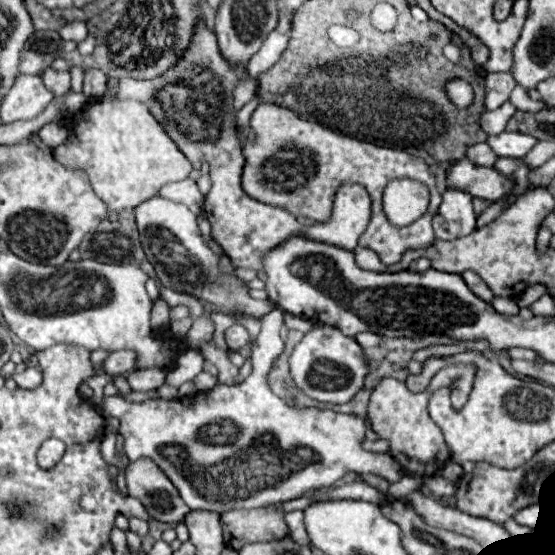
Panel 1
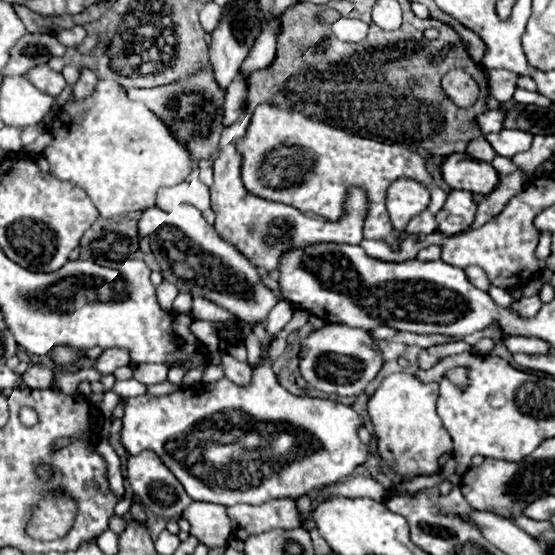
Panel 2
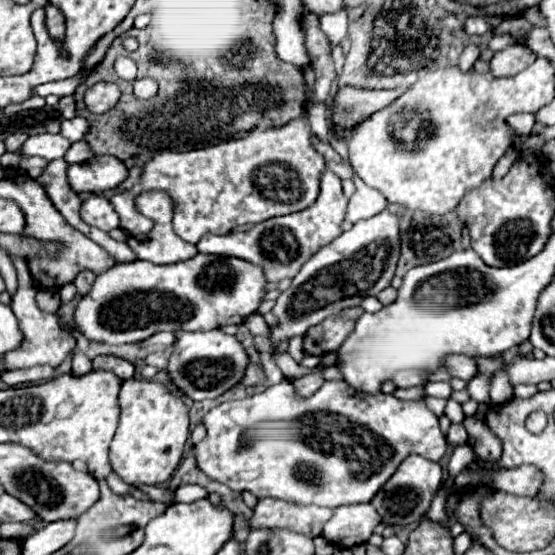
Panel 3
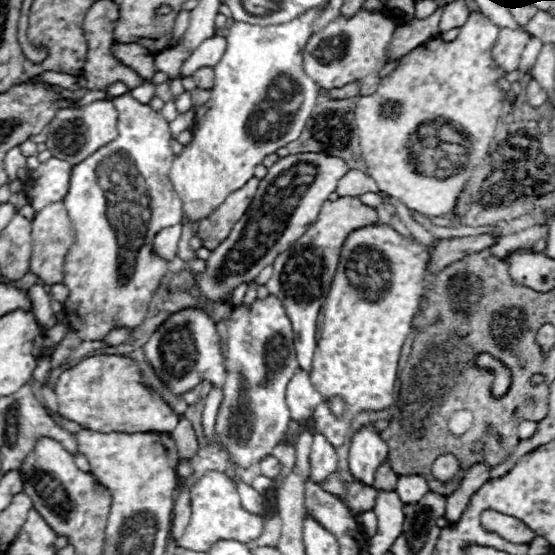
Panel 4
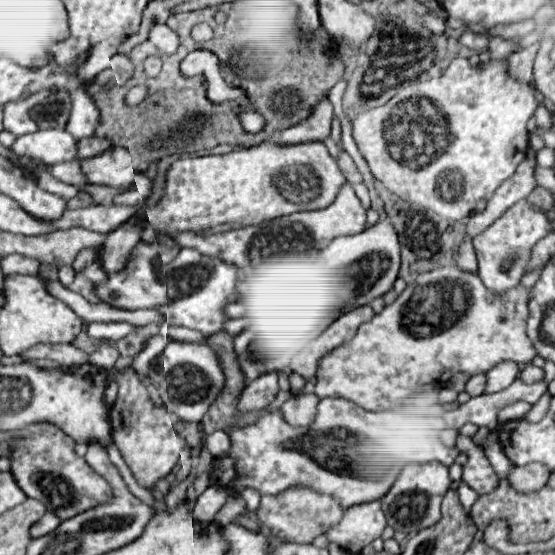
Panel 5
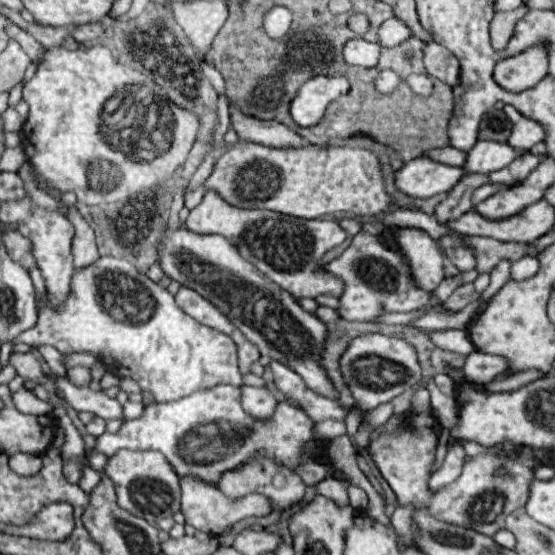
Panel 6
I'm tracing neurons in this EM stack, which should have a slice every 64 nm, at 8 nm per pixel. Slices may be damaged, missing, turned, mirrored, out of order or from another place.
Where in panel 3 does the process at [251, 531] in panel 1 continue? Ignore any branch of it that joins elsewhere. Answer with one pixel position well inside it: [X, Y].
[306, 520]

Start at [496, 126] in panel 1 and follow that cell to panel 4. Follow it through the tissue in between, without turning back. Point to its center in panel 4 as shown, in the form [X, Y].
[410, 489]

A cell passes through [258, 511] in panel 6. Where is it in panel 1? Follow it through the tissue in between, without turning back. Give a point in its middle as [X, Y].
[206, 531]

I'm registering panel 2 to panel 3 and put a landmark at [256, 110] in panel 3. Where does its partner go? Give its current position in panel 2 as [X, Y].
[299, 99]

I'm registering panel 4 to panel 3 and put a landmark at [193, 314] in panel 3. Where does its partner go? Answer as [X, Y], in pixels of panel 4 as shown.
[236, 357]

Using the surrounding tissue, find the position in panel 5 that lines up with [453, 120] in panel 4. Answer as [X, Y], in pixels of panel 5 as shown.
[443, 121]

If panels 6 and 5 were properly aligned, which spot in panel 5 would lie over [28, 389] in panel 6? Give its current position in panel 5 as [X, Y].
[533, 400]

